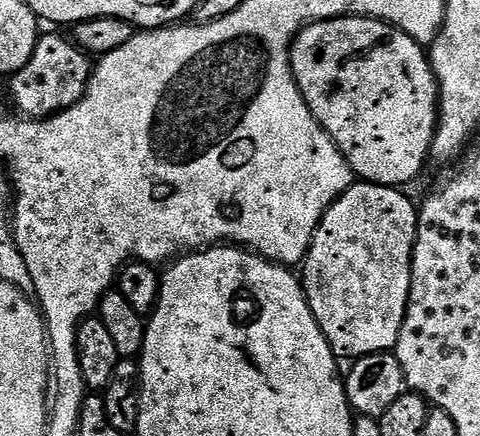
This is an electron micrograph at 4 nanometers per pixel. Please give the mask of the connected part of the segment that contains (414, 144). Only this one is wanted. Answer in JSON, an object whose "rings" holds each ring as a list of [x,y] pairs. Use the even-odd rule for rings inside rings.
{"rings":[[[337,16],[331,20],[315,20],[314,23],[307,24],[298,33],[298,37],[290,45],[290,65],[306,104],[312,110],[314,117],[318,119],[318,125],[332,137],[334,145],[342,151],[342,156],[348,162],[350,171],[359,181],[401,189],[406,186],[402,184],[412,183],[421,174],[426,160],[431,159],[430,147],[434,144],[434,132],[438,129],[438,114],[440,111],[438,78],[434,73],[434,67],[430,64],[427,49],[423,45],[416,43],[408,34],[404,34],[384,20],[371,20],[368,16]]]}

